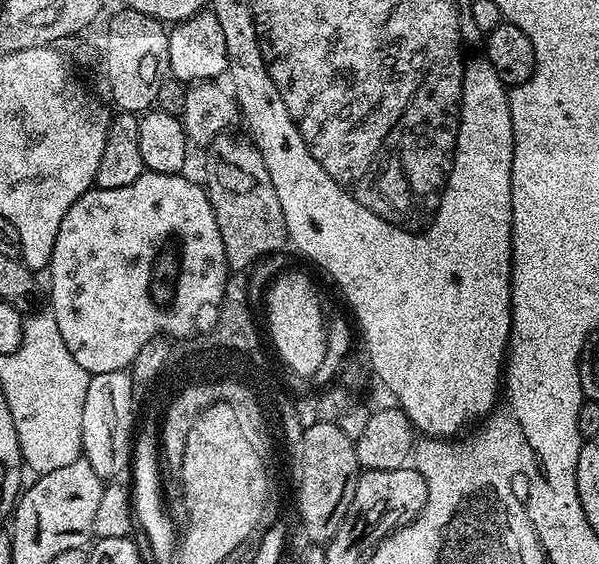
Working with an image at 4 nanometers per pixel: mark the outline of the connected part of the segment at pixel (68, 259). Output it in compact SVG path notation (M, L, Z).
M145 171L141 177L134 179L126 187L113 189L97 189L95 187L83 193L76 200L74 207L66 211L66 219L62 219L62 227L58 227L58 239L54 241L54 251L48 264L47 276L52 276L52 305L50 312L58 323L58 331L62 331L62 341L70 351L70 355L88 374L125 370L137 357L140 345L147 341L149 334L158 329L171 329L173 333L185 333L199 324L212 322L216 313L216 302L220 297L224 280L225 251L222 247L222 235L218 231L218 219L214 219L212 204L208 198L207 188L203 184L195 185L190 178L180 173L149 173Z

